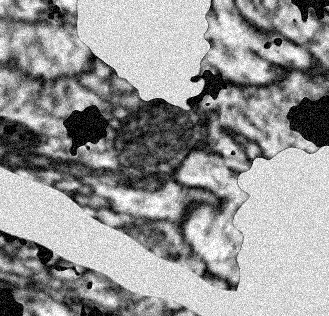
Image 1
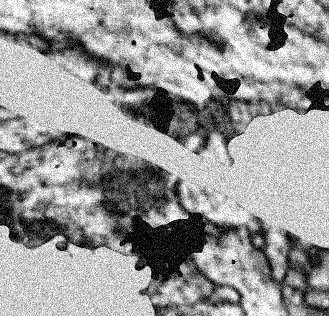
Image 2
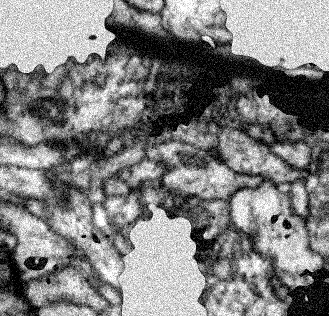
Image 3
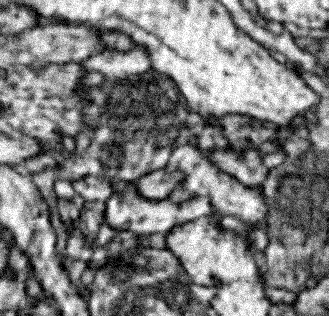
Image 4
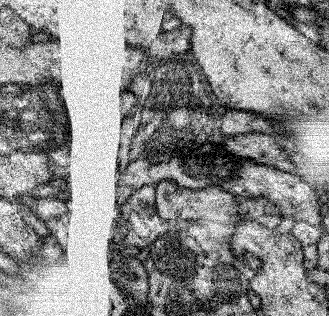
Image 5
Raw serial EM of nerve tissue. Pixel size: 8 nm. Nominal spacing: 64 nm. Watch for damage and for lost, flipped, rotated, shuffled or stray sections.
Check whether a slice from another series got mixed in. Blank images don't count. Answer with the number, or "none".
none

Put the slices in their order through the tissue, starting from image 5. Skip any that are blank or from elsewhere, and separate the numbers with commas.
5, 4, 3, 2, 1

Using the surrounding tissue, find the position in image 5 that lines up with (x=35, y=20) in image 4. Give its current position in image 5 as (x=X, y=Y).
(x=24, y=31)

